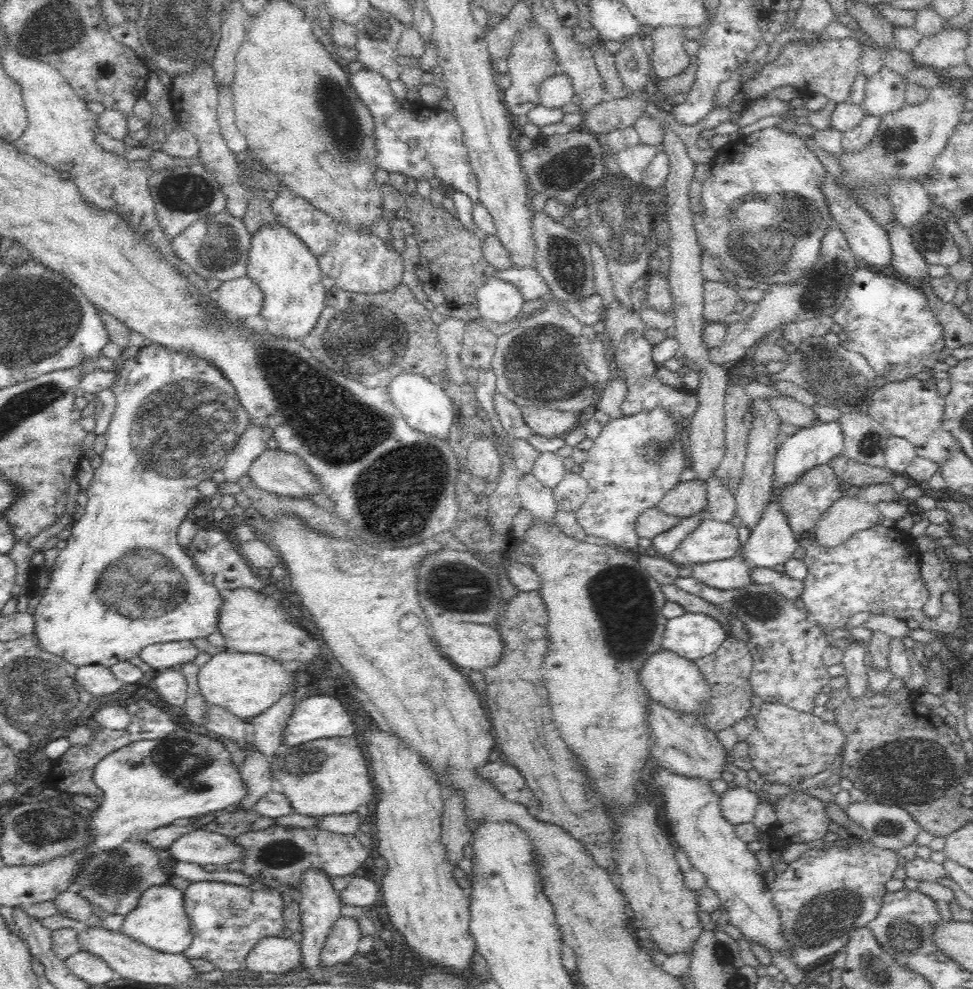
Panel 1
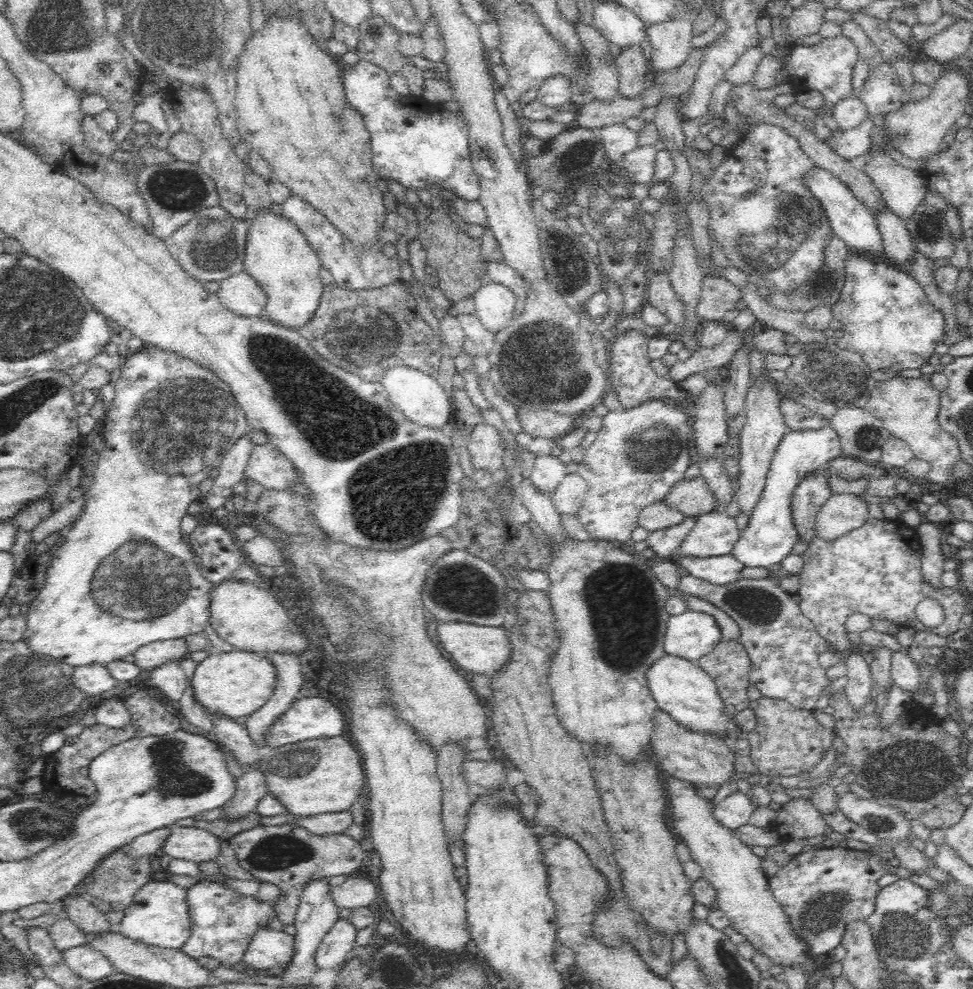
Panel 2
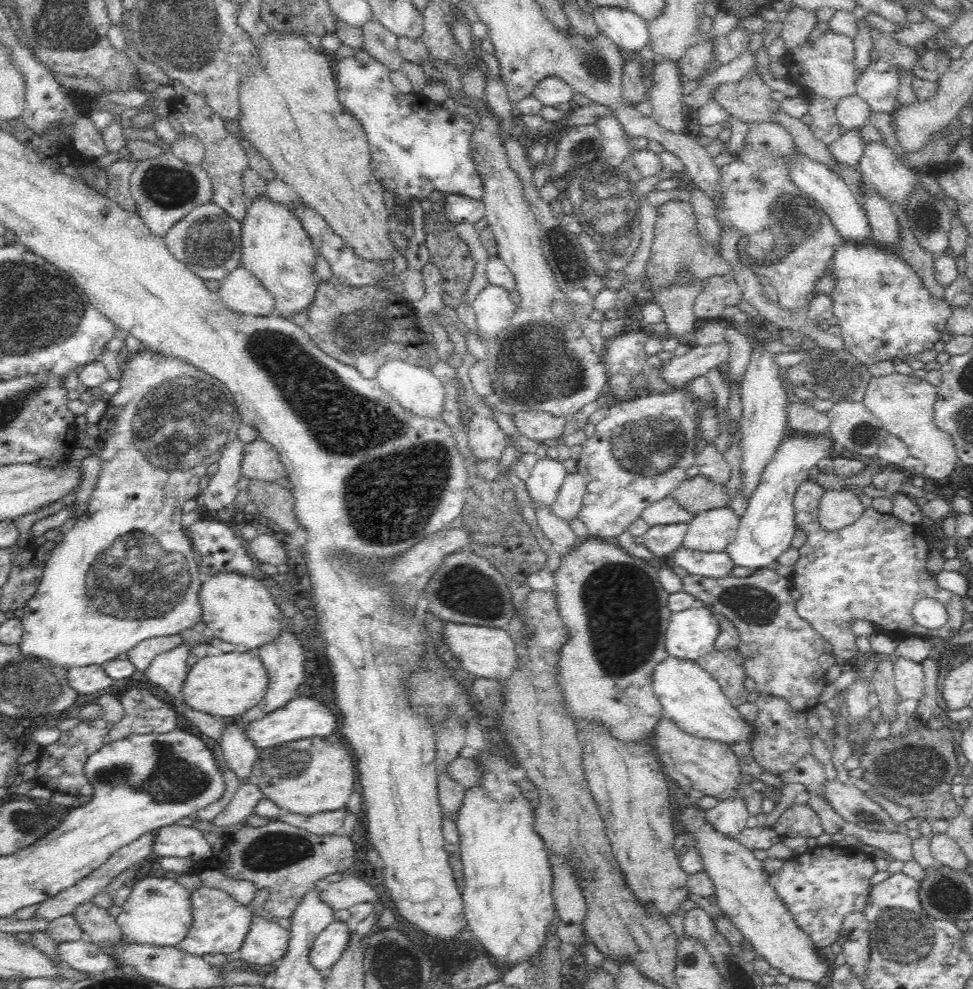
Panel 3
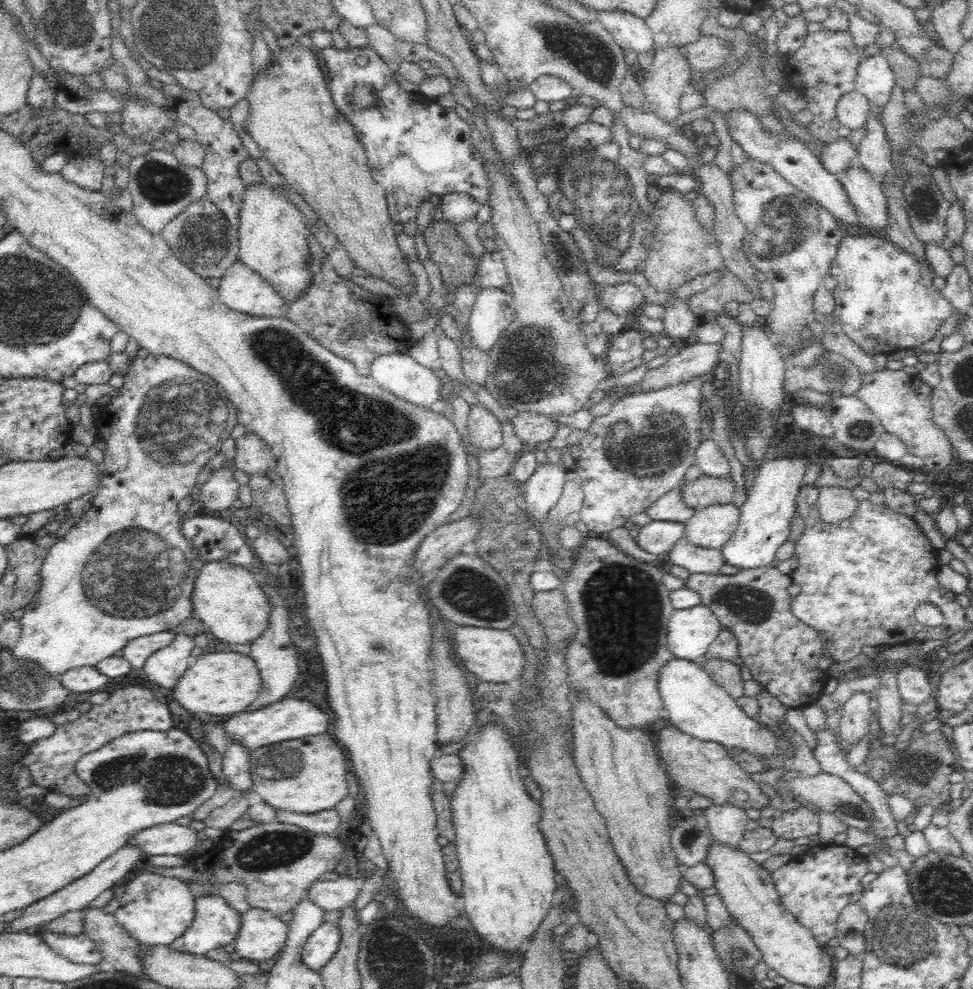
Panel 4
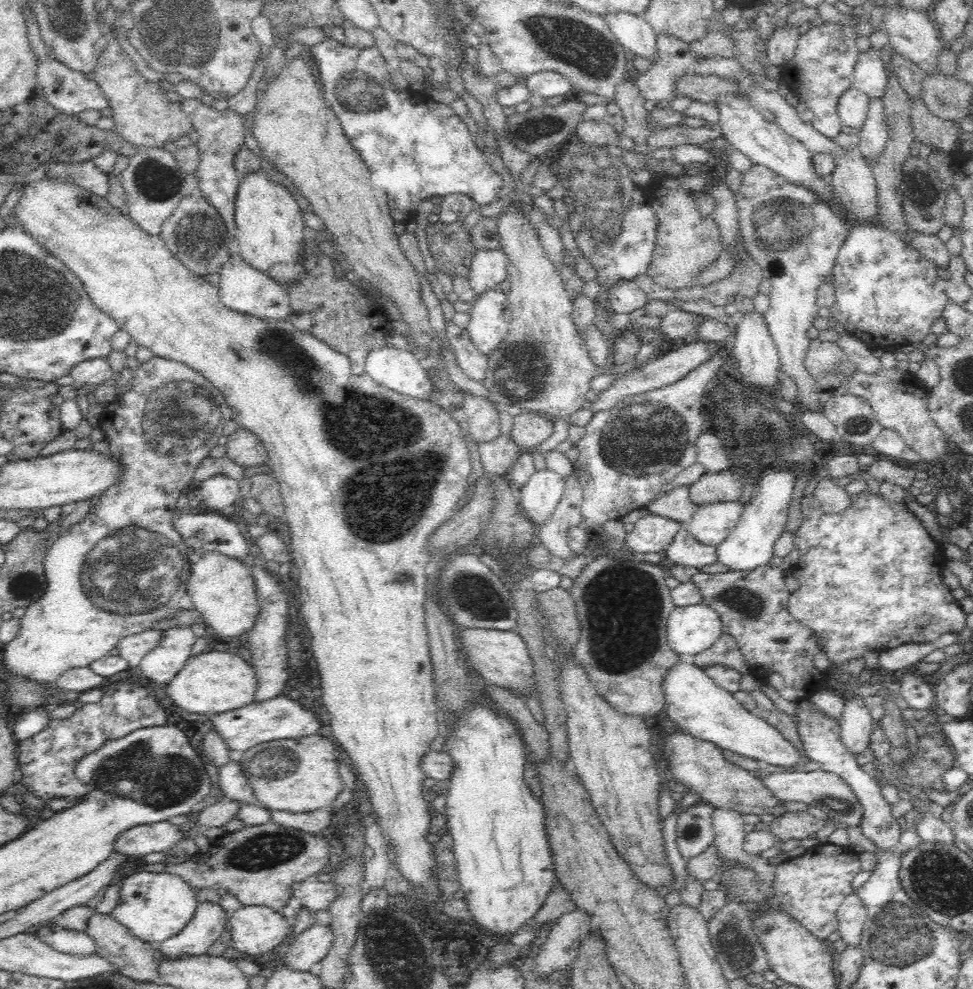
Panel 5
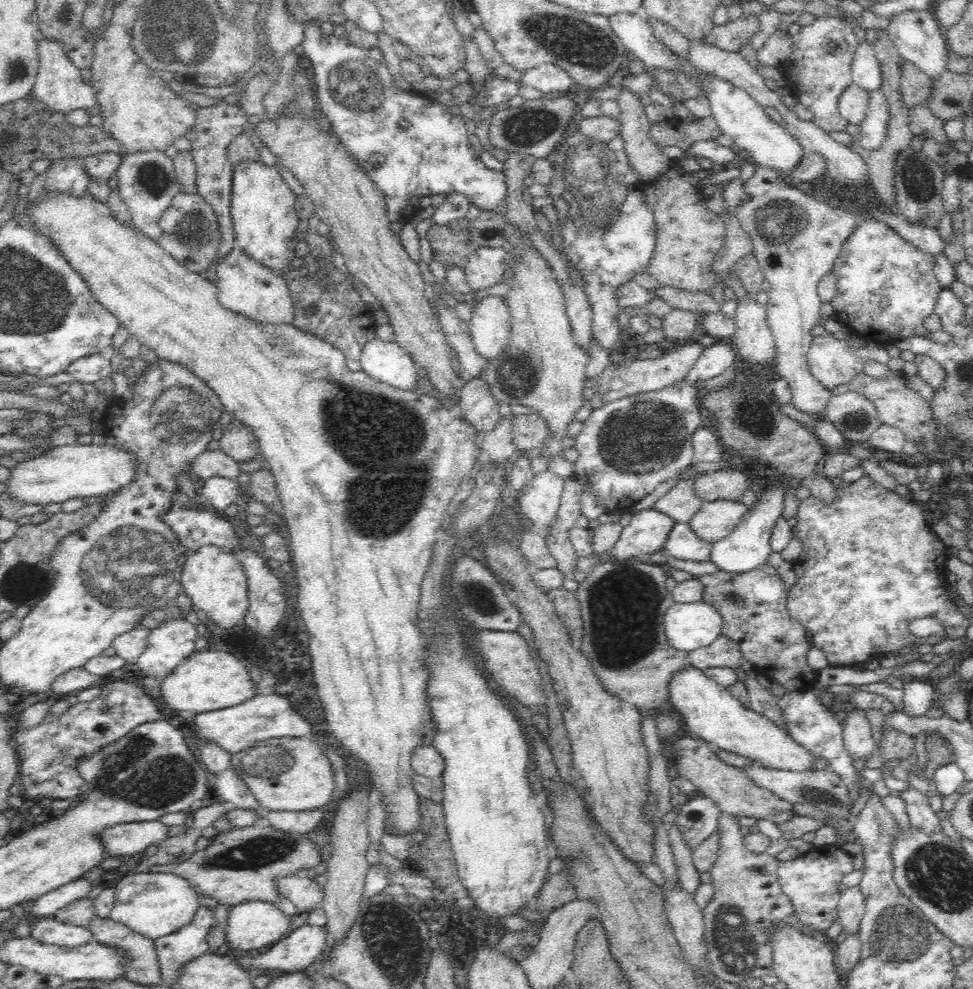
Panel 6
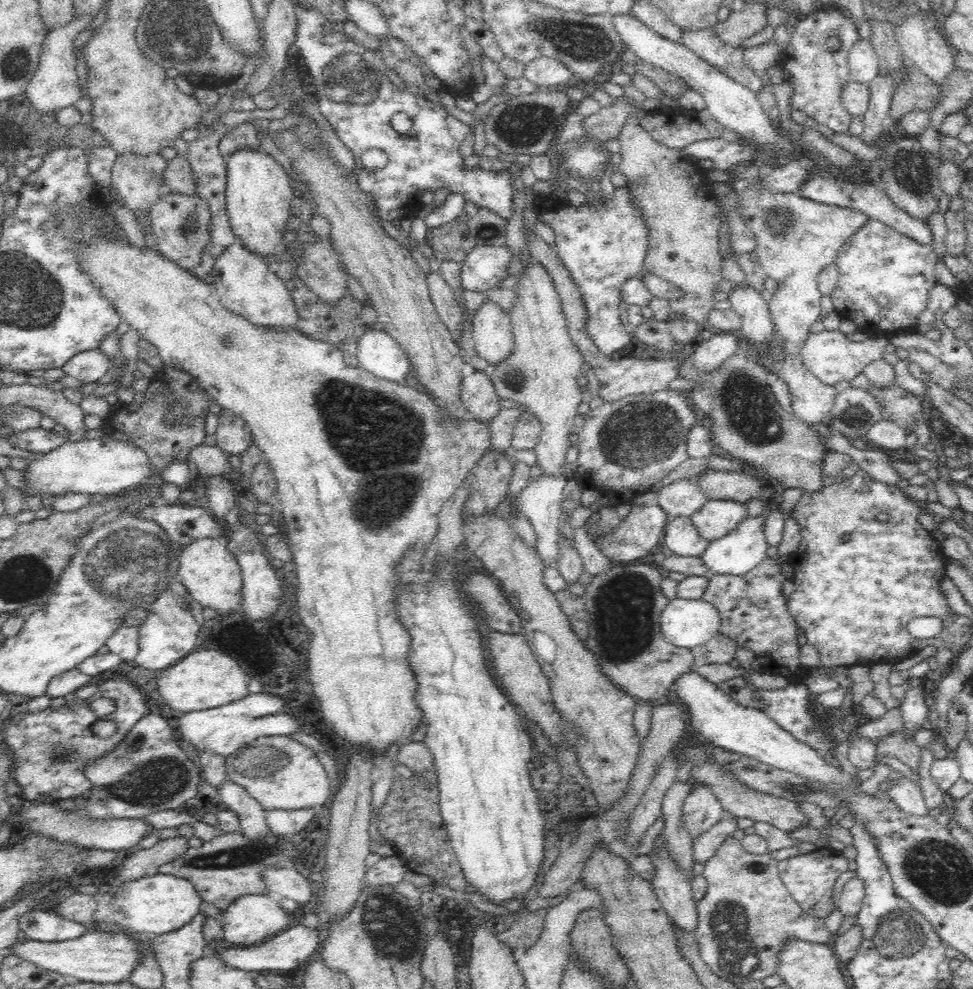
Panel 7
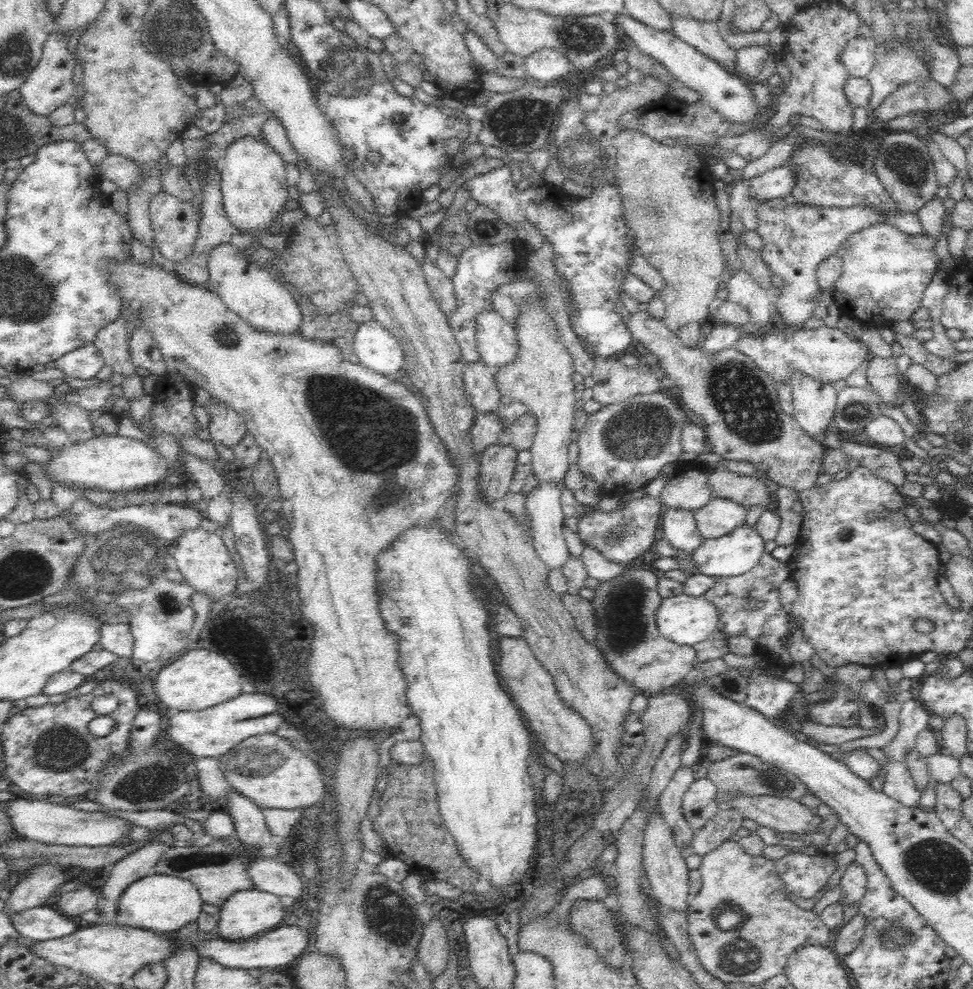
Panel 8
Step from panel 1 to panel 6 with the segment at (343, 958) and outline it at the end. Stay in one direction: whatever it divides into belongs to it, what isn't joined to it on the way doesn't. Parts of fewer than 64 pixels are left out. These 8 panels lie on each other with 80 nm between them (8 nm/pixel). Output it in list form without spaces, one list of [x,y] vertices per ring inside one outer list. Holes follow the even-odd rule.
[[[305,924],[258,956],[240,956],[236,962],[243,969],[270,968],[285,972],[309,971],[310,964],[320,961],[326,948],[325,927]]]

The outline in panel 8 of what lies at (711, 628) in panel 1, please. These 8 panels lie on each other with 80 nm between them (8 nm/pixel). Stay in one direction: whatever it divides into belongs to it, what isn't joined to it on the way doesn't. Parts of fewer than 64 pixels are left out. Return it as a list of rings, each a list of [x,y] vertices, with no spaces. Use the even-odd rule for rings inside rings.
[[[684,593],[665,598],[656,617],[661,636],[692,648],[708,640],[717,631],[719,622],[715,604],[703,596],[691,597]]]

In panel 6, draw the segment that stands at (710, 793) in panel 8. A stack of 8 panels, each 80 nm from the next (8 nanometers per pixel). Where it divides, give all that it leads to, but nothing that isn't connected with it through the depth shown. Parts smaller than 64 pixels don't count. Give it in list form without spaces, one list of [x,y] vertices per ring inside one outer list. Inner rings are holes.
[[[699,793],[691,796],[689,801],[680,807],[674,824],[682,835],[686,848],[694,852],[716,831],[720,813],[720,809],[710,798]]]

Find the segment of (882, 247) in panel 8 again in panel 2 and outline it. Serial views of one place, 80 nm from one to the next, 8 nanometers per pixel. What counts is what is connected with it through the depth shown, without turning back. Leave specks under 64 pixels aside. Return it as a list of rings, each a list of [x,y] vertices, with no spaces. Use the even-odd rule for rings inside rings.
[[[852,253],[845,267],[848,280],[841,298],[831,308],[833,319],[840,322],[842,330],[842,338],[835,338],[834,342],[840,348],[861,354],[873,371],[887,368],[896,373],[895,377],[900,377],[902,370],[916,370],[929,364],[930,357],[936,353],[936,346],[942,343],[945,324],[942,313],[938,313],[930,304],[918,282],[900,266],[888,262],[888,259],[874,261],[866,255]]]

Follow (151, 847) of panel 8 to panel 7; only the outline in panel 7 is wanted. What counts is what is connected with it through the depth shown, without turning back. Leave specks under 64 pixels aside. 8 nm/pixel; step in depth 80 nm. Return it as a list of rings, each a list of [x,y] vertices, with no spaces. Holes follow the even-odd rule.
[[[177,835],[174,838],[160,839],[158,843],[150,849],[139,849],[129,853],[129,857],[121,865],[121,870],[118,877],[114,879],[114,887],[112,888],[112,892],[116,887],[120,886],[122,882],[126,882],[126,880],[130,879],[134,880],[146,875],[156,874],[158,873],[160,866],[163,864],[172,862],[175,858],[184,856],[187,853],[187,850],[190,848],[188,844],[189,839],[190,837]]]

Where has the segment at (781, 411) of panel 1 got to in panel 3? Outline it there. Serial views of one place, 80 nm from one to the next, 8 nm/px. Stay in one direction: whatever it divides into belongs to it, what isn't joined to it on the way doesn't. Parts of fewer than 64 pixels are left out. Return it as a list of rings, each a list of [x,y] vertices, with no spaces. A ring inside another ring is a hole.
[[[790,403],[786,406],[787,426],[793,431],[821,434],[829,431],[829,418],[805,403]]]

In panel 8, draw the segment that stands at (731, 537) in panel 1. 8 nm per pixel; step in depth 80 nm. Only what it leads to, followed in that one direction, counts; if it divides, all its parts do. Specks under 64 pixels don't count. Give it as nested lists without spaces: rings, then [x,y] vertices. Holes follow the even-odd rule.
[[[713,498],[706,503],[700,510],[693,512],[694,522],[698,527],[699,533],[705,540],[712,540],[726,536],[731,533],[738,526],[745,523],[747,508],[734,502],[733,500],[726,500],[725,498]]]

